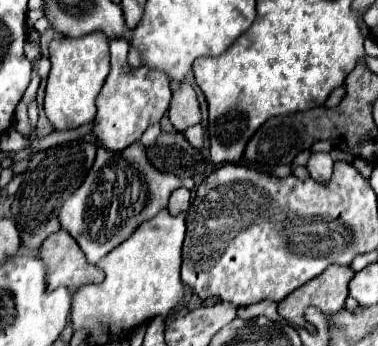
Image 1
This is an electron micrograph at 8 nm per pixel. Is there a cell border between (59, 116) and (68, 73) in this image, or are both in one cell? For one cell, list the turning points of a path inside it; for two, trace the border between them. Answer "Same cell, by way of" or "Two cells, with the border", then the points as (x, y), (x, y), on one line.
Same cell, by way of (57, 114), (63, 84)

